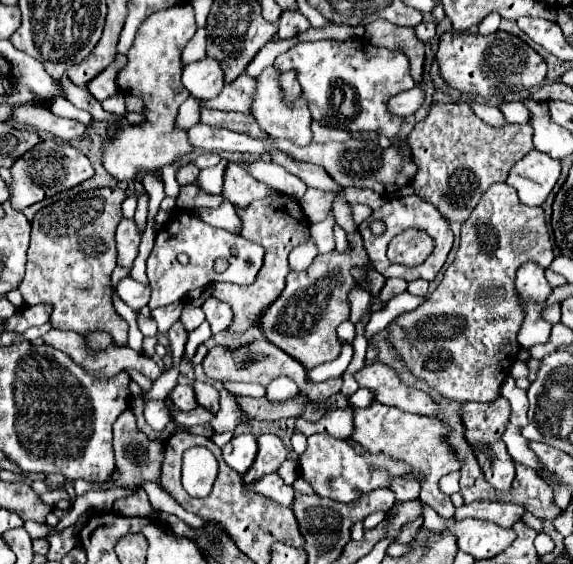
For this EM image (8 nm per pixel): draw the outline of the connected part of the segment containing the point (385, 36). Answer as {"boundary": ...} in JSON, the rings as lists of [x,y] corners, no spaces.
{"boundary":[[[379,19],[365,27],[365,39],[379,47],[403,51],[411,61],[411,75],[415,83],[421,83],[425,65],[425,43],[415,37],[411,27],[399,27]]]}

